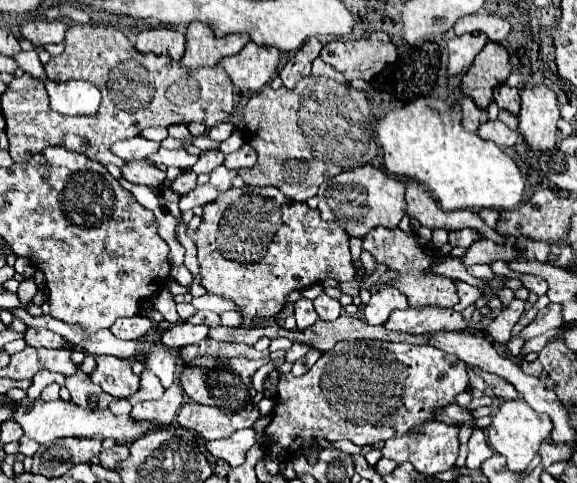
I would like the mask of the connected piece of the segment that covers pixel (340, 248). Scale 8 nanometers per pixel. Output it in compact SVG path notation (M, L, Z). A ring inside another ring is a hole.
M231 187L215 203L203 207L199 229L189 233L197 245L201 285L207 293L215 293L235 301L243 315L243 327L267 325L273 315L277 315L285 297L291 291L307 289L325 279L351 281L355 277L355 267L349 253L349 235L339 227L339 223L323 221L317 209L309 209L307 203L287 199L277 187L269 187L269 197L259 195L255 189Z

